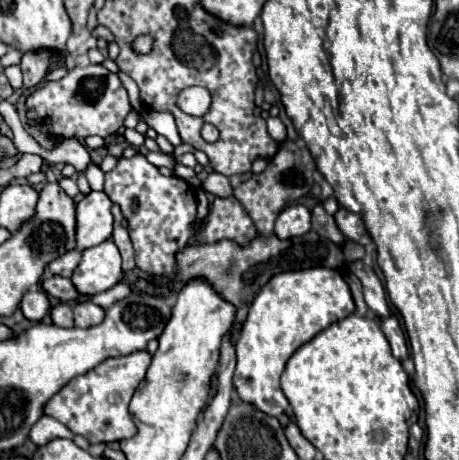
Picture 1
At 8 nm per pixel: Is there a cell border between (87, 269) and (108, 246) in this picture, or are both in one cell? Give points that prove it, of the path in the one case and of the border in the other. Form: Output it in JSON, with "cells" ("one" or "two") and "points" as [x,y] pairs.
{"cells":"one","points":[[95,255]]}

